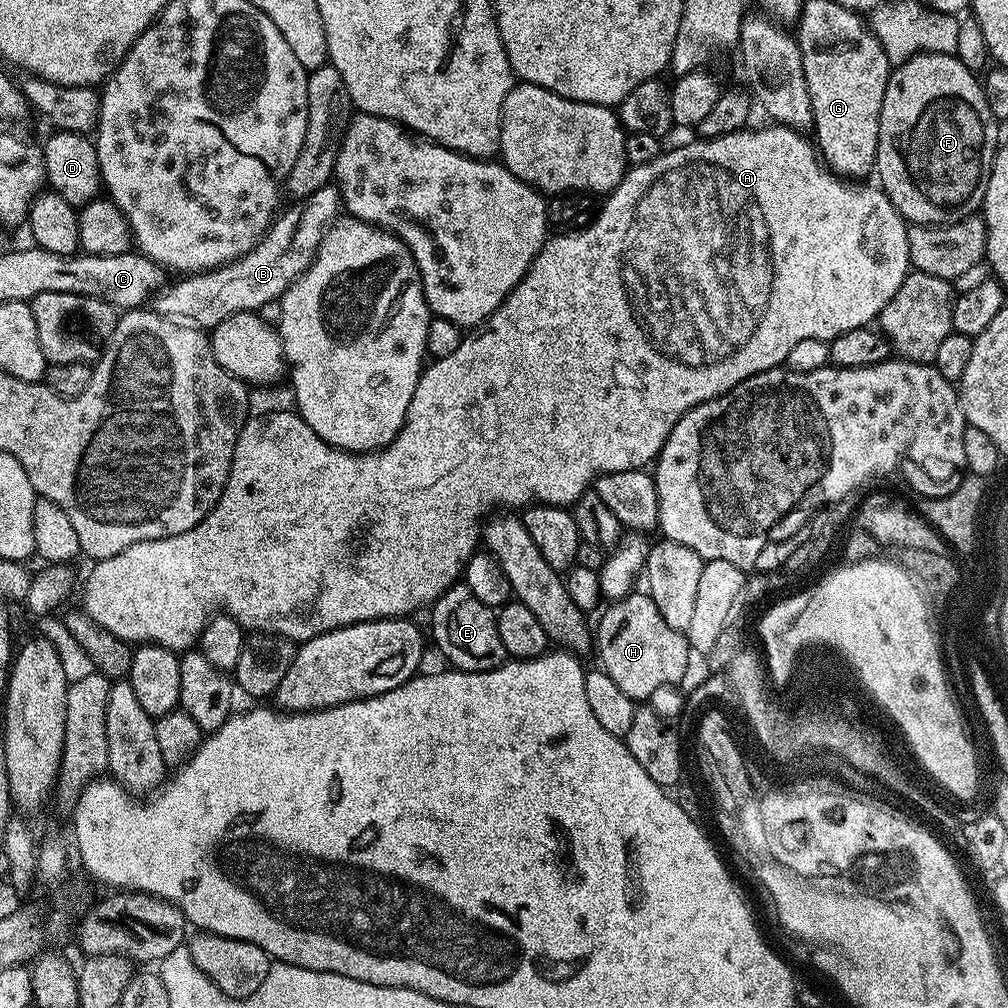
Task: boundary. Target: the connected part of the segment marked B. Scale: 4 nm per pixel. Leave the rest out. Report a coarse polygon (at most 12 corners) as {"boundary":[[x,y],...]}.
{"boundary":[[332,182],[233,264],[185,275],[151,311],[211,330],[259,313],[311,266],[342,212]]}

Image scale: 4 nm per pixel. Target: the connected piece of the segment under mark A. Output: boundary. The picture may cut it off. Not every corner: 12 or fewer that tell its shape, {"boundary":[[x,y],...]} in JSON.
{"boundary":[[777,123],[629,167],[385,448],[249,415],[83,610],[411,617],[493,510],[869,327],[883,187]]}

